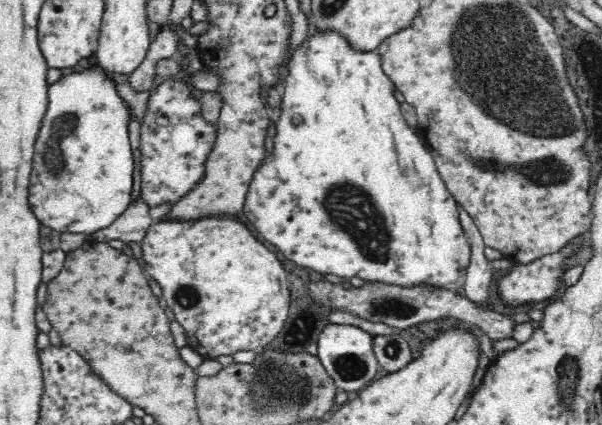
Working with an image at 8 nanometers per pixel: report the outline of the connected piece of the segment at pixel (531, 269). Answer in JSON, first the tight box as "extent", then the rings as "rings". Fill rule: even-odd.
{"extent":[499,234,585,306],"rings":[[[579,234],[573,238],[573,242],[557,251],[557,254],[549,253],[531,261],[529,264],[517,264],[513,272],[505,274],[499,280],[499,294],[507,306],[521,306],[525,302],[543,302],[547,298],[555,298],[553,294],[559,288],[561,282],[561,264],[567,258],[567,254],[573,254],[584,239],[585,234]]]}

